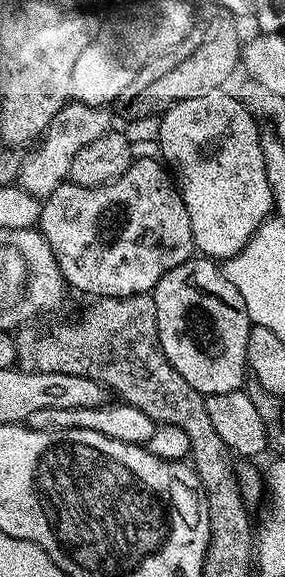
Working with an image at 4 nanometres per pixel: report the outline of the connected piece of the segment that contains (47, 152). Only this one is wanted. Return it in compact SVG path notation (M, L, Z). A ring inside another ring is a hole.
M74 100L68 102L61 108L61 112L57 112L57 116L53 116L46 134L41 139L41 145L35 148L40 150L30 151L31 158L29 154L24 161L17 181L18 185L28 190L34 198L47 199L59 185L68 181L73 158L87 144L93 144L93 140L97 140L99 136L105 136L108 130L112 129L111 112L110 109L87 106L83 102Z

